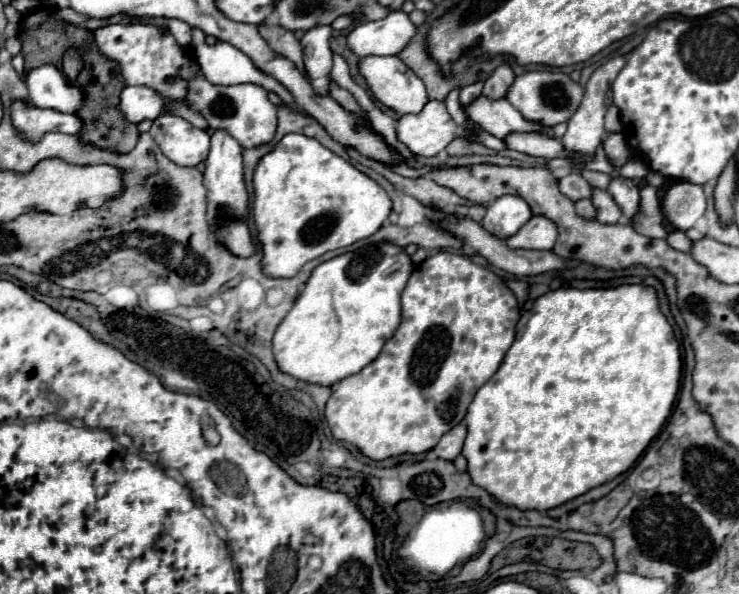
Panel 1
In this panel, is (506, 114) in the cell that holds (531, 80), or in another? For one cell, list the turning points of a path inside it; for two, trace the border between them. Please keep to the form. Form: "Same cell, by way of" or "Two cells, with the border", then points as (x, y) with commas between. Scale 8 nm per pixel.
Two cells, with the border (505, 98), (518, 111), (520, 111), (522, 117), (524, 117), (526, 121), (533, 121), (534, 123), (541, 125), (544, 131)

